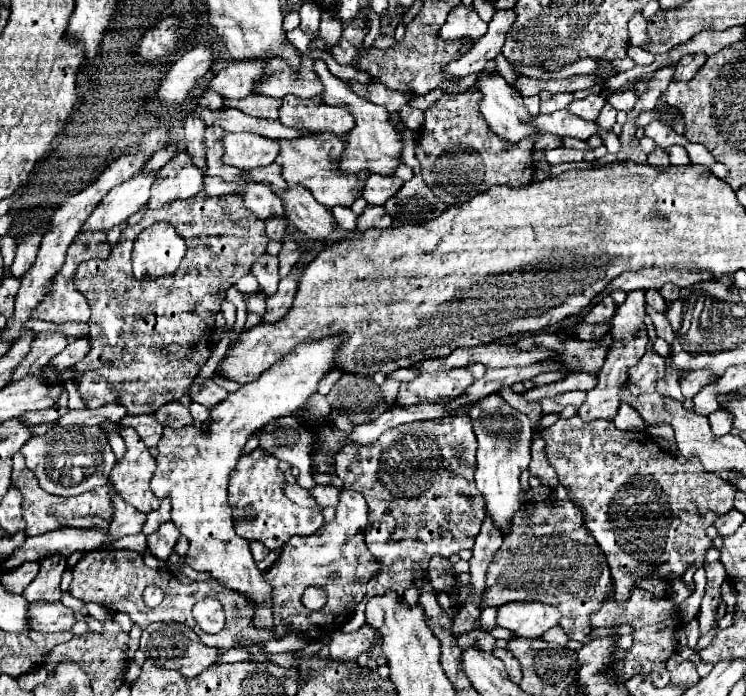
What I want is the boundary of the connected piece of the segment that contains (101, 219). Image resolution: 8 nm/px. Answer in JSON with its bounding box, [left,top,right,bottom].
[82,171,158,229]

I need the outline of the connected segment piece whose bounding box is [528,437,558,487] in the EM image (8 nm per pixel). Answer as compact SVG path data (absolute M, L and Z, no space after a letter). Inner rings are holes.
M534 437L534 445L530 448L531 461L528 467L530 474L538 478L544 485L554 487L558 483L554 469L548 463L546 457L546 443L542 437Z

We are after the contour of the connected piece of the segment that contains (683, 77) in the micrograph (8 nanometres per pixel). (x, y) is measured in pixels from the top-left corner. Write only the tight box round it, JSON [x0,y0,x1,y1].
[674,53,708,81]

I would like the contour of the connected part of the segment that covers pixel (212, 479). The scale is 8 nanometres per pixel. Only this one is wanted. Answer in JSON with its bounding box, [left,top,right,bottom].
[150,335,340,631]

